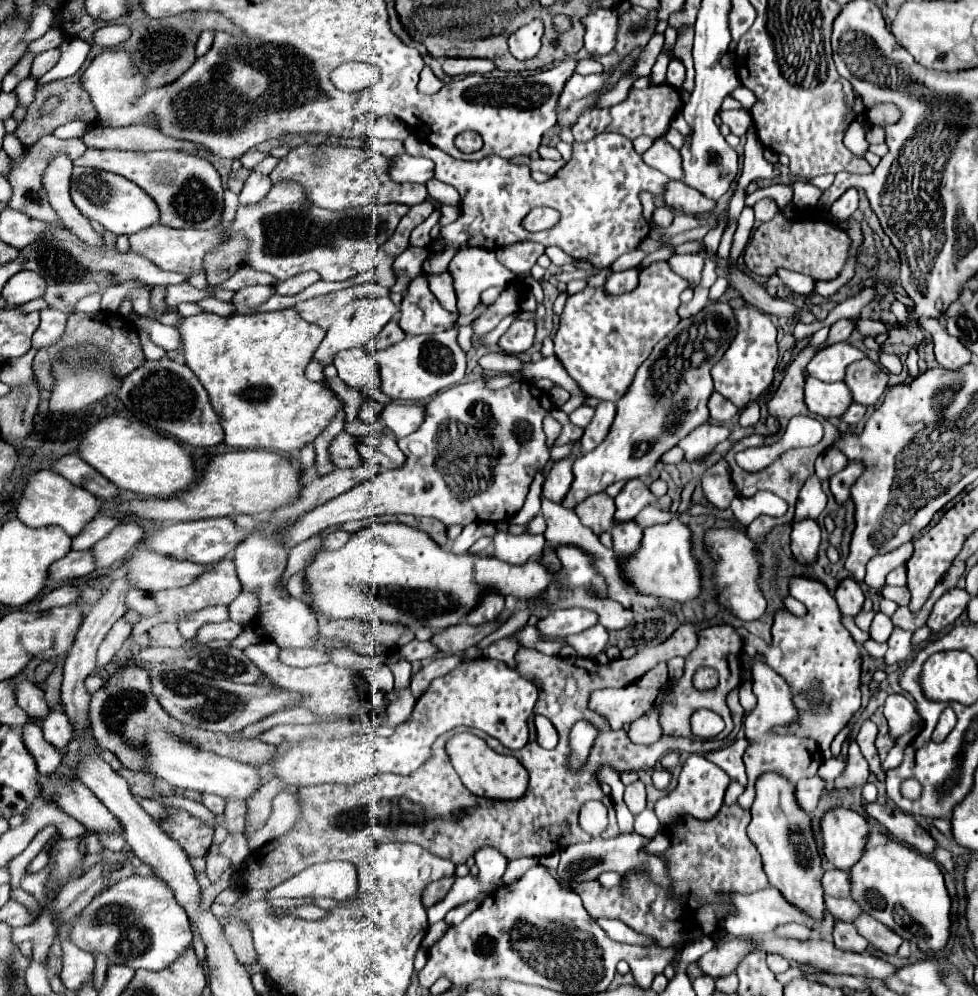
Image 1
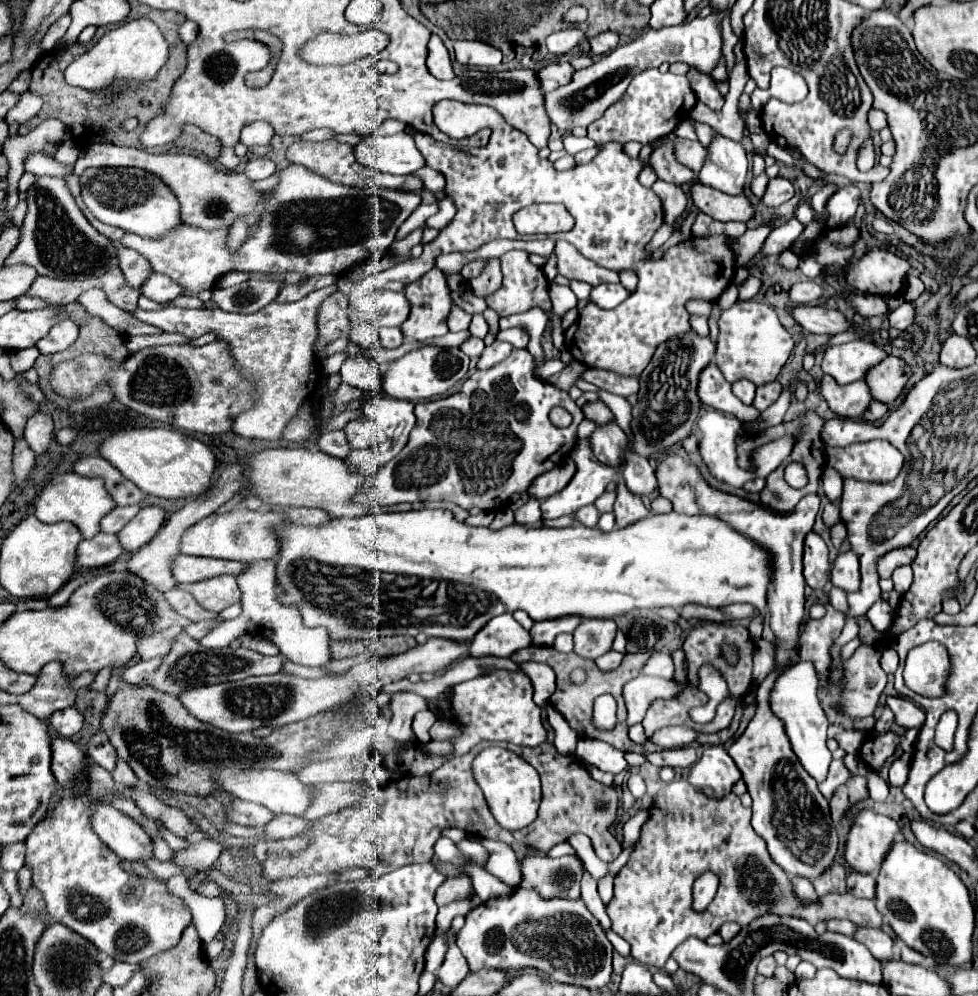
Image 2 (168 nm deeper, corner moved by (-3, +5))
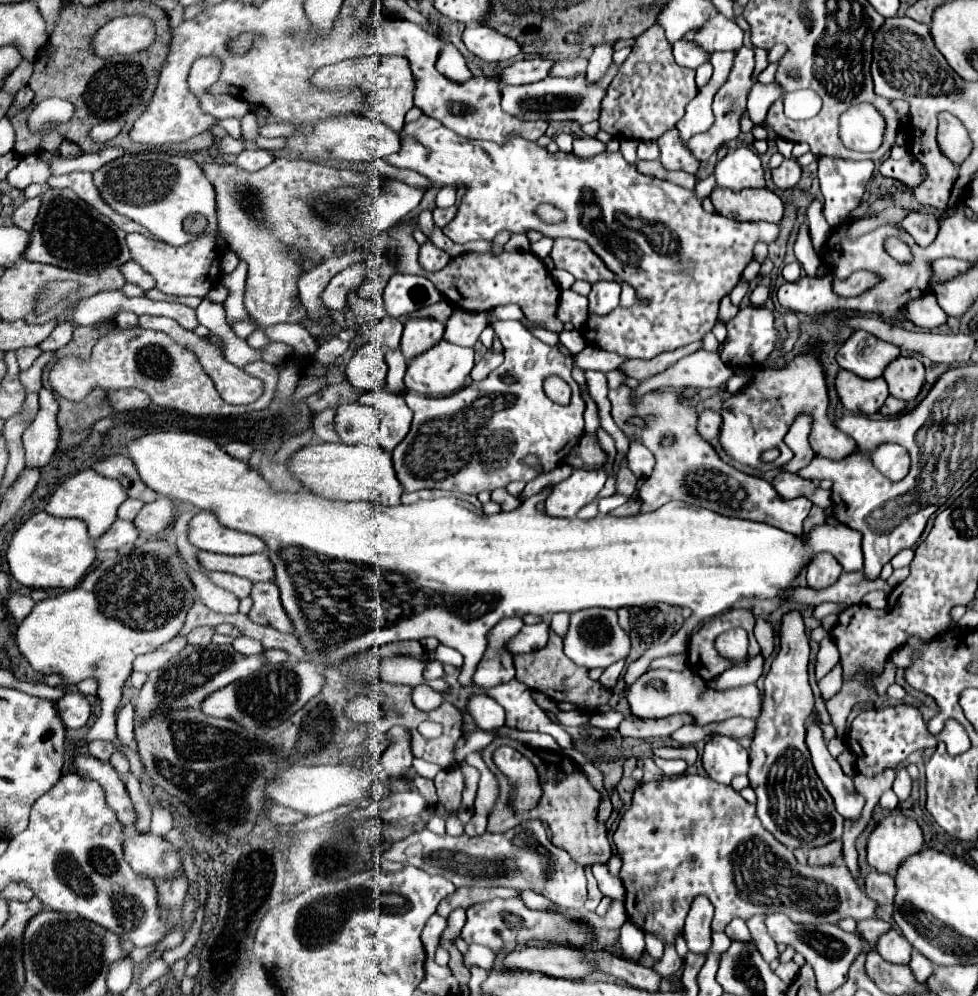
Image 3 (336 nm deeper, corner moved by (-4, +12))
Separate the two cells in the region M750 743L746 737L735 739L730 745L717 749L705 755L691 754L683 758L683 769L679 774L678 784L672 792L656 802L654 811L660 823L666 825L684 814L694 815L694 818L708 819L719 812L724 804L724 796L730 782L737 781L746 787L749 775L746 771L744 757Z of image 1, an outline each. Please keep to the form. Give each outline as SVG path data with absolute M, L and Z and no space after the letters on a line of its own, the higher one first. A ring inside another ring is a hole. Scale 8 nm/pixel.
M746 737L735 739L730 745L705 754L706 758L722 768L732 781L737 781L746 787L749 783L749 775L746 771L744 757L750 743Z
M691 754L683 758L683 769L679 774L678 784L672 792L663 796L656 802L654 811L660 823L666 825L673 822L684 814L694 815L694 818L708 819L719 812L721 805L724 804L724 796L727 787L732 782L731 777L711 762L705 755Z

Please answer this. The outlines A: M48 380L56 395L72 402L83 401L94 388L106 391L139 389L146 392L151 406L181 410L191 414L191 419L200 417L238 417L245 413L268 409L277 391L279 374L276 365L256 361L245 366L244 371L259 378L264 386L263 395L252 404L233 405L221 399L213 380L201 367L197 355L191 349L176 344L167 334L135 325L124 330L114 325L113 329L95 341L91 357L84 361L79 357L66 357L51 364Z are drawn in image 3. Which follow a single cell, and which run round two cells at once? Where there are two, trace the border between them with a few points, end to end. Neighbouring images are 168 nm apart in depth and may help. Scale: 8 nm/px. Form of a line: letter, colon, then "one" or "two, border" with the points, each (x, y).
A: one

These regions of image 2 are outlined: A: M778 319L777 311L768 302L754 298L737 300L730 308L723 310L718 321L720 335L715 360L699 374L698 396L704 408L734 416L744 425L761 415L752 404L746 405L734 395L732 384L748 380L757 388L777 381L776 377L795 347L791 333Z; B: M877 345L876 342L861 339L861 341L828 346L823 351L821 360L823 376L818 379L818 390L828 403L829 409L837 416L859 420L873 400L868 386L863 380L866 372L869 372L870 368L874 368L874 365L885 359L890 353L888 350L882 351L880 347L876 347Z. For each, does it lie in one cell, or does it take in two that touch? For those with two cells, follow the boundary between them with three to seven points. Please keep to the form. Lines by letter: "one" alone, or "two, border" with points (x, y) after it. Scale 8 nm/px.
A: two, border (715, 360), (717, 368), (731, 384)
B: two, border (823, 374), (829, 374), (840, 384), (859, 379), (862, 380)

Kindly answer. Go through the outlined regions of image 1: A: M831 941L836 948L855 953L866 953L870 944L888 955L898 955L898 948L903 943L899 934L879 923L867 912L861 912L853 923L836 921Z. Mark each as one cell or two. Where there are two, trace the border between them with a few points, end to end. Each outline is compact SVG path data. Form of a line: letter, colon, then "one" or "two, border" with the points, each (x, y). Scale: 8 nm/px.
A: two, border (852, 923), (860, 933), (870, 943)

